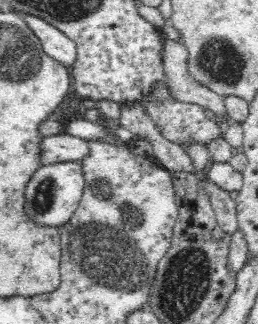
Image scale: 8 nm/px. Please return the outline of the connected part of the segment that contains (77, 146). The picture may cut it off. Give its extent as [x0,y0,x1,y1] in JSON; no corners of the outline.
[40,133,89,164]

